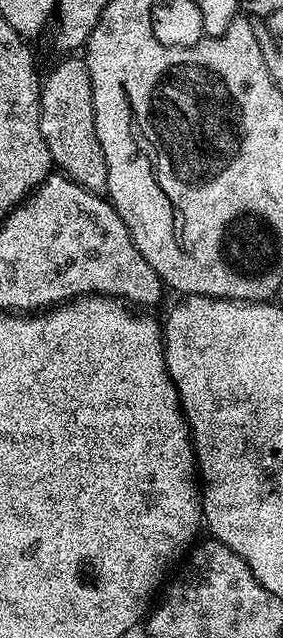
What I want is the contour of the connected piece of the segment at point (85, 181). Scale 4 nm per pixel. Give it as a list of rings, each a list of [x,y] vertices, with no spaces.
[[[62,58],[41,81],[40,130],[44,134],[44,142],[48,142],[50,159],[57,171],[89,192],[102,194],[108,182],[108,166],[104,162],[100,138],[96,138],[92,78],[86,69],[85,59],[70,59],[74,58]]]

